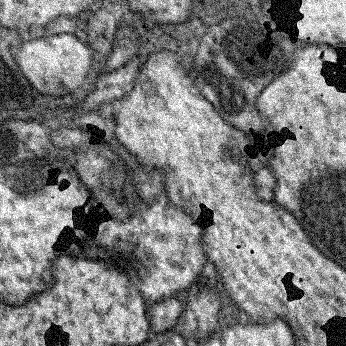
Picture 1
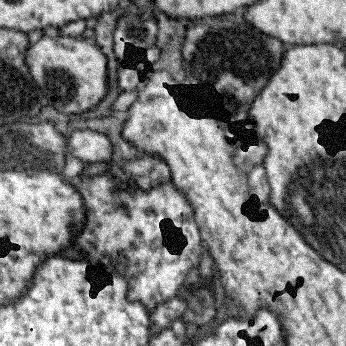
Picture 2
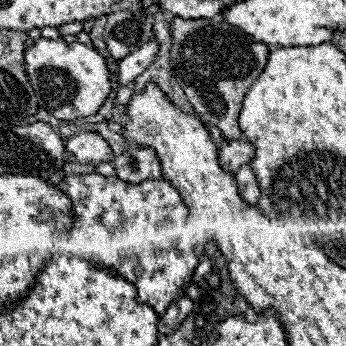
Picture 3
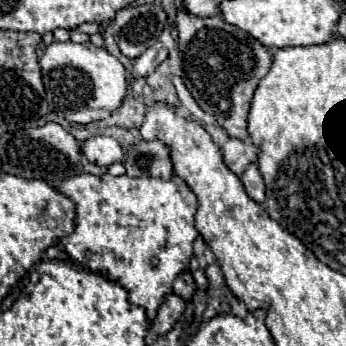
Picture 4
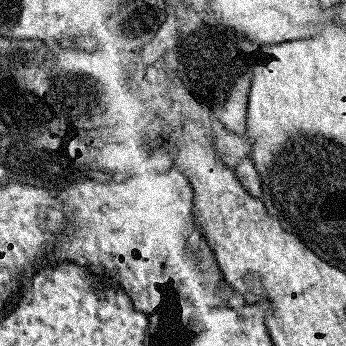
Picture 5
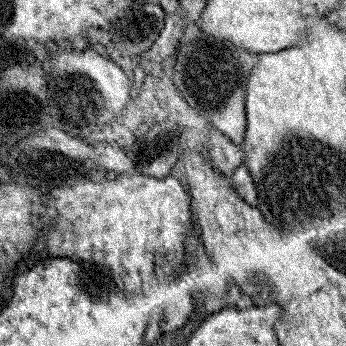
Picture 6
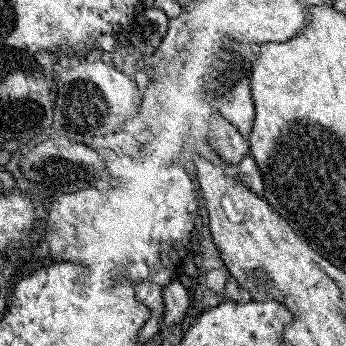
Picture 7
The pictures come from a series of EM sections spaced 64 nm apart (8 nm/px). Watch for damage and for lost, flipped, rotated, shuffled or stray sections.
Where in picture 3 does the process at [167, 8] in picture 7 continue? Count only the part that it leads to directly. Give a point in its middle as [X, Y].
[215, 63]

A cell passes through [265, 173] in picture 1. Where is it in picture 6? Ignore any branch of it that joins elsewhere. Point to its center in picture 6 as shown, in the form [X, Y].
[240, 182]

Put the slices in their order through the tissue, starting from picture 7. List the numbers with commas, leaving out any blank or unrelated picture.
7, 6, 5, 4, 3, 2, 1

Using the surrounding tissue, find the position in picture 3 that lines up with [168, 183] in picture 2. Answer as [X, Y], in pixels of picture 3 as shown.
[159, 183]

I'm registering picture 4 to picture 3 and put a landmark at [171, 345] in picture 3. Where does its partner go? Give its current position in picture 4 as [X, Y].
[162, 345]

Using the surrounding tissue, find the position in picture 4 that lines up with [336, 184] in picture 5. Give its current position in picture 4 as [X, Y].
[338, 190]

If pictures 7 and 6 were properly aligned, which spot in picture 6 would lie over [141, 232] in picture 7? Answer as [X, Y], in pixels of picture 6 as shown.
[136, 244]

